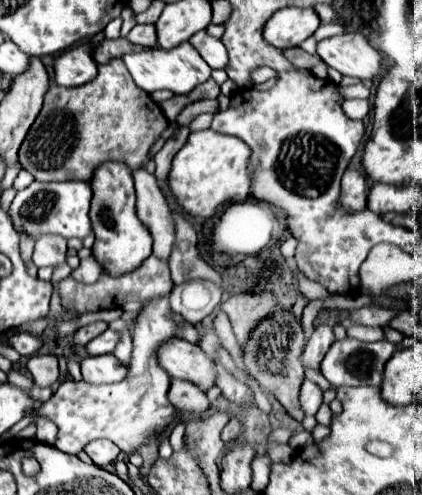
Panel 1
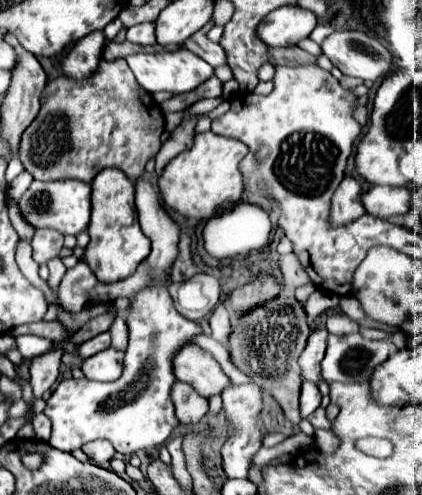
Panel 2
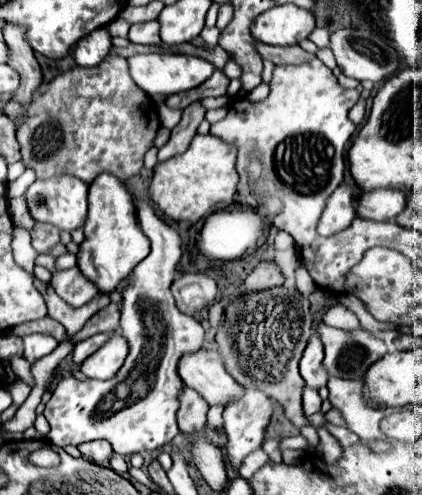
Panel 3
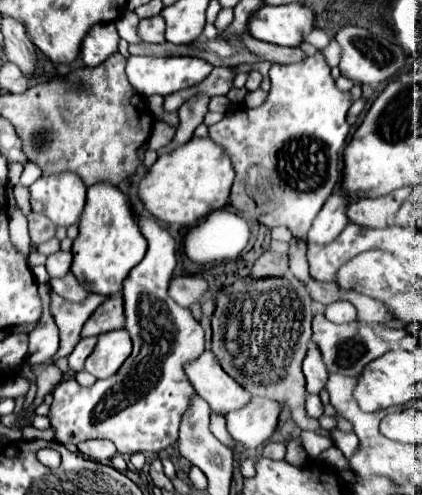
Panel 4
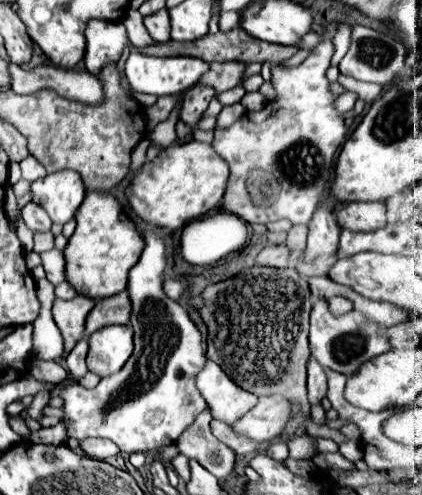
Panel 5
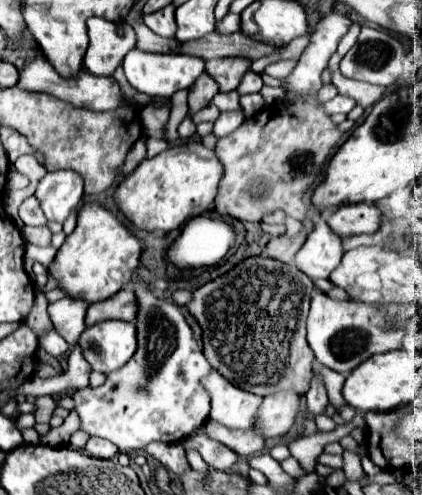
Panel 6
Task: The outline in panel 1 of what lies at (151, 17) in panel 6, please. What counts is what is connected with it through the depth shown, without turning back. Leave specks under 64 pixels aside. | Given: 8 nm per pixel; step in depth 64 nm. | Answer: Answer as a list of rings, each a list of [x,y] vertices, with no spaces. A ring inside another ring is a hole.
[[[136,24],[130,34],[126,36],[132,44],[140,44],[144,48],[156,48],[158,46],[158,38],[156,38],[156,28],[152,24]]]

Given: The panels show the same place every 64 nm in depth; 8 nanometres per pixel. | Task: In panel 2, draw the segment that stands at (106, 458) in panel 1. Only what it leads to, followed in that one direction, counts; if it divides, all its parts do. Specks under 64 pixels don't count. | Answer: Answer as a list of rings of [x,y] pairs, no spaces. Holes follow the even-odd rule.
[[[92,440],[92,442],[84,444],[82,450],[86,452],[86,456],[88,456],[96,466],[102,466],[102,468],[108,468],[108,466],[110,466],[110,460],[112,460],[114,454],[116,454],[114,446],[112,446],[108,440]]]

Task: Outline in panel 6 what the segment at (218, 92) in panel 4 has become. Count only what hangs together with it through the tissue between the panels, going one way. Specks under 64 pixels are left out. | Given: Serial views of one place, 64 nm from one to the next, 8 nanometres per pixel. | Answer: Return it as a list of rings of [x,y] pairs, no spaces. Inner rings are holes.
[[[214,58],[206,62],[206,74],[218,82],[220,92],[234,90],[242,76],[248,72],[250,60],[246,58]]]

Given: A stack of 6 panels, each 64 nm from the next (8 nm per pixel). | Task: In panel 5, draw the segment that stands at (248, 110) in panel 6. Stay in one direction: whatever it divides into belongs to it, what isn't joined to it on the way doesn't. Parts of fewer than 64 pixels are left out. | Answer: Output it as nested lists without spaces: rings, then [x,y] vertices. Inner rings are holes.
[[[246,94],[242,100],[240,100],[240,104],[250,112],[250,110],[260,110],[260,108],[264,108],[264,102],[266,102],[266,98],[262,96],[262,94]]]

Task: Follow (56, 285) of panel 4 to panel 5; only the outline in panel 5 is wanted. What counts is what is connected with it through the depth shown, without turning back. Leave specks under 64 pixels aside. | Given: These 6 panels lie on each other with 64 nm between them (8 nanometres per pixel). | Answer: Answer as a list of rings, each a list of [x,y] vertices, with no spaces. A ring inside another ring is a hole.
[[[64,280],[56,286],[56,298],[76,298],[76,296],[78,296],[78,292],[68,280]]]

